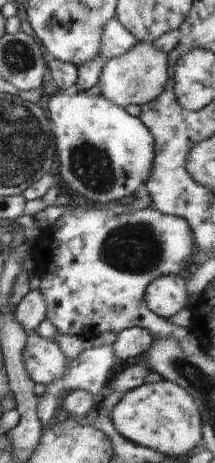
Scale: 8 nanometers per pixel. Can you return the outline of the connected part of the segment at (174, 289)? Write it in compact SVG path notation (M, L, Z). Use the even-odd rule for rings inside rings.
M160 276L148 286L144 302L153 314L169 319L187 306L186 282L182 276Z

